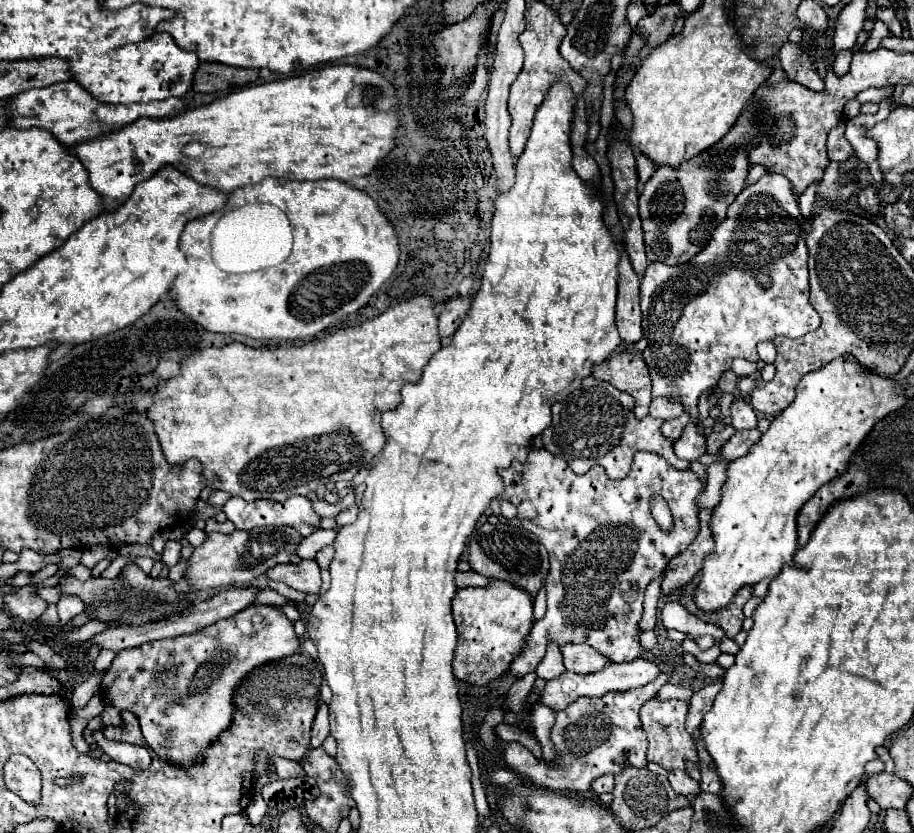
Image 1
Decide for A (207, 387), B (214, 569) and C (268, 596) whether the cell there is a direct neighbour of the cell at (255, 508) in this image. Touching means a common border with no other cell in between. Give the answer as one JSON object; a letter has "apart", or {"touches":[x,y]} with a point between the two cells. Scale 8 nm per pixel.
{"A":{"touches":[269,499]},"B":{"touches":[272,525]},"C":"apart"}

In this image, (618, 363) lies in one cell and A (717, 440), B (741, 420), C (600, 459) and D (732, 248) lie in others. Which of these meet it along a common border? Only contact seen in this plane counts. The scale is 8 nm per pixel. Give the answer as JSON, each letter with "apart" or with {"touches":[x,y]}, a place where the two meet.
{"A":"apart","B":"apart","C":{"touches":[623,391]},"D":{"touches":[649,375]}}

